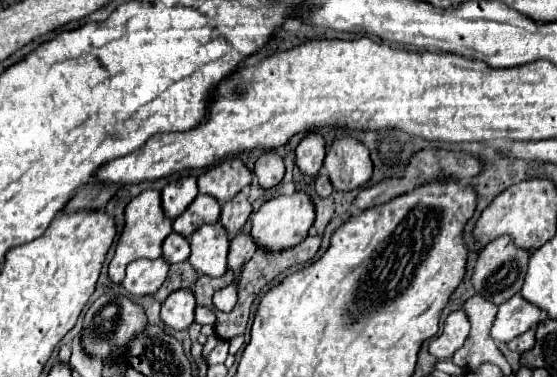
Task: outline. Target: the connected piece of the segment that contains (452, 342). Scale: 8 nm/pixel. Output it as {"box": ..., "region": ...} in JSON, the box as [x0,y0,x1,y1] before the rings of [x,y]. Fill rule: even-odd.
{"box":[430,310,470,360],"region":[[[456,310],[452,312],[442,328],[442,334],[438,338],[432,340],[430,344],[430,354],[444,360],[444,358],[452,358],[452,354],[462,348],[466,336],[470,332],[470,322],[464,314],[464,310]]]}

